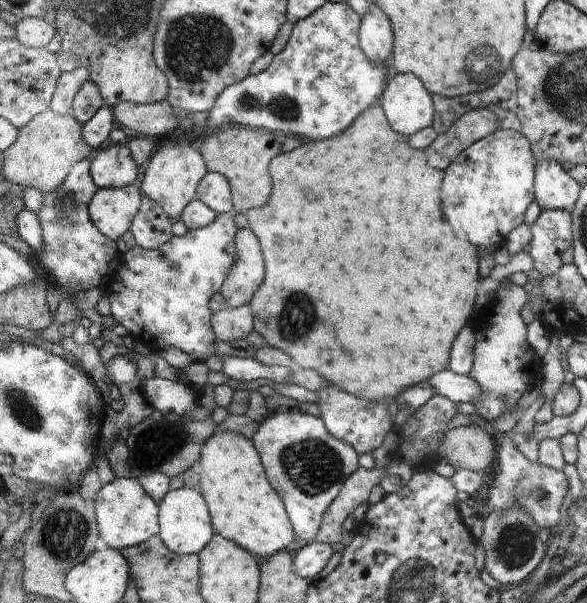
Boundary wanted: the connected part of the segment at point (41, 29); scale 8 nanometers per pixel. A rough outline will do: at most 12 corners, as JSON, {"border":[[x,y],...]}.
{"border":[[45,18],[21,19],[20,42],[48,48],[59,38]]}

